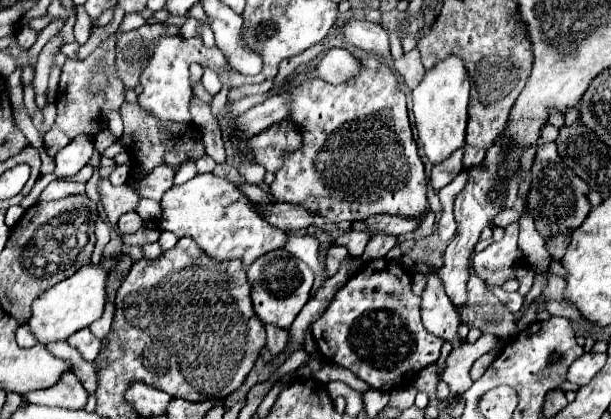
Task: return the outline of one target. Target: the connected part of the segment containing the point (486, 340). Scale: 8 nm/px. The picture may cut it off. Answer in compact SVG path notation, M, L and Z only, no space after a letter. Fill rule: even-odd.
M484 332L474 343L466 342L452 349L446 358L446 366L440 374L440 378L450 386L452 396L462 394L472 386L472 378L470 378L472 364L500 342L504 342L504 340L490 332Z

